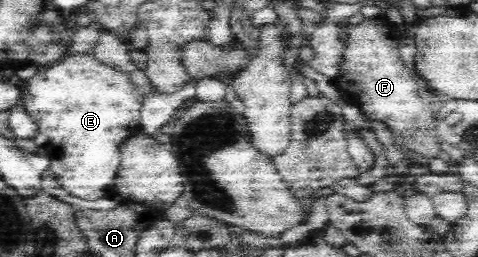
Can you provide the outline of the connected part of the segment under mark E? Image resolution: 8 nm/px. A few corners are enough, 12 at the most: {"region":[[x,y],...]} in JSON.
{"region":[[75,53],[28,80],[22,107],[61,188],[115,195],[140,132],[130,78]]}

